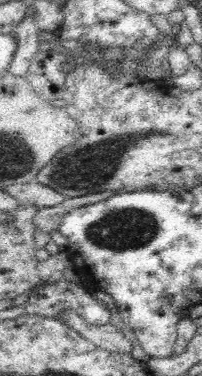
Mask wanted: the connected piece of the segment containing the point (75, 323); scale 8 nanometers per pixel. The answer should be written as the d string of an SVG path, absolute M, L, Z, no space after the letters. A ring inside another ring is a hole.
M70 309L63 310L57 319L62 324L73 328L82 338L88 339L88 342L104 350L120 354L131 354L132 352L130 340L122 333L122 330L111 323L90 325L82 316Z

